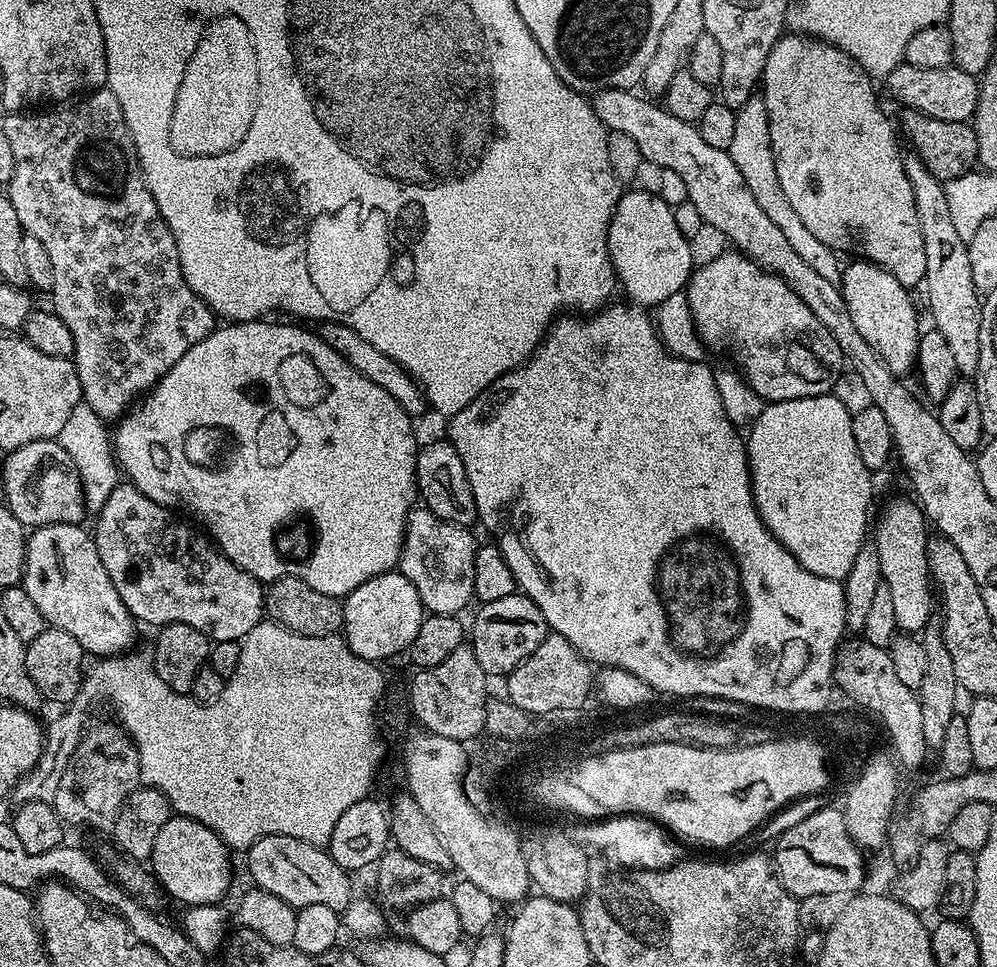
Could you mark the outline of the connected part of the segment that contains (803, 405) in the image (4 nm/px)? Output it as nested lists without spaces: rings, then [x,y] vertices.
[[[839,395],[807,396],[793,400],[773,400],[761,407],[746,432],[748,469],[752,475],[752,497],[761,522],[772,532],[773,538],[810,574],[843,582],[858,558],[858,550],[865,547],[864,535],[869,535],[868,507],[872,504],[873,473],[862,466],[862,457],[854,442],[852,415]]]

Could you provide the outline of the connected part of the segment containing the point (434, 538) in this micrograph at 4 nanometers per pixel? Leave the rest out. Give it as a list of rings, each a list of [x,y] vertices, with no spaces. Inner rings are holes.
[[[413,507],[408,514],[408,522],[404,527],[404,547],[400,550],[398,570],[418,590],[418,598],[422,598],[425,609],[434,615],[455,616],[462,613],[468,603],[473,603],[474,590],[474,558],[478,540],[471,536],[469,529],[463,524],[451,524],[438,518],[428,508]]]

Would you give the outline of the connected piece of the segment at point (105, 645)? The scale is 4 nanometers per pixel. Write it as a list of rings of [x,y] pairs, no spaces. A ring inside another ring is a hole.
[[[41,524],[33,532],[36,533],[28,536],[22,586],[38,605],[38,610],[42,610],[45,621],[51,627],[66,630],[66,634],[78,638],[78,646],[82,646],[89,657],[119,656],[128,652],[136,644],[138,624],[114,590],[114,582],[110,582],[110,574],[106,574],[102,558],[98,558],[93,533],[89,529],[87,532],[80,524]]]

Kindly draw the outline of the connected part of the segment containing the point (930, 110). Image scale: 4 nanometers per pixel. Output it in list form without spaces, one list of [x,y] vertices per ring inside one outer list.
[[[899,64],[890,74],[883,77],[882,84],[888,87],[888,92],[904,104],[905,109],[921,112],[930,118],[942,118],[942,122],[968,122],[976,113],[980,85],[977,77],[966,74],[961,68],[949,66],[946,68],[927,68],[926,66],[910,66]]]

